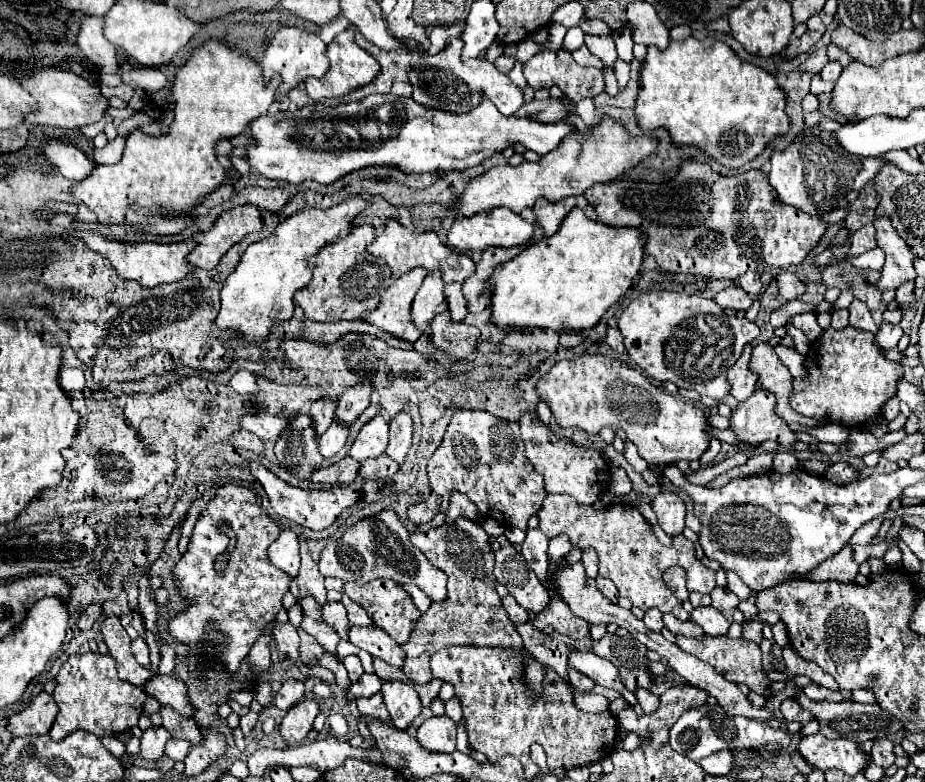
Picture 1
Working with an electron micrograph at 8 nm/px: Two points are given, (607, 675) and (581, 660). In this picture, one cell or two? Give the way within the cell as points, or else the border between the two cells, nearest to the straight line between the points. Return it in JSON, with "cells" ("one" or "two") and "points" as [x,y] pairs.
{"cells":"one","points":[[594,665]]}

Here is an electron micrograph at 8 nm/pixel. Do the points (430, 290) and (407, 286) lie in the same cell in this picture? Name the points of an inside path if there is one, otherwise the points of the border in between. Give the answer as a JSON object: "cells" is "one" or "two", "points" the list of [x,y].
{"cells":"two","points":[[422,333],[411,321],[411,303],[413,303],[417,291],[421,288],[422,282],[428,274]]}

